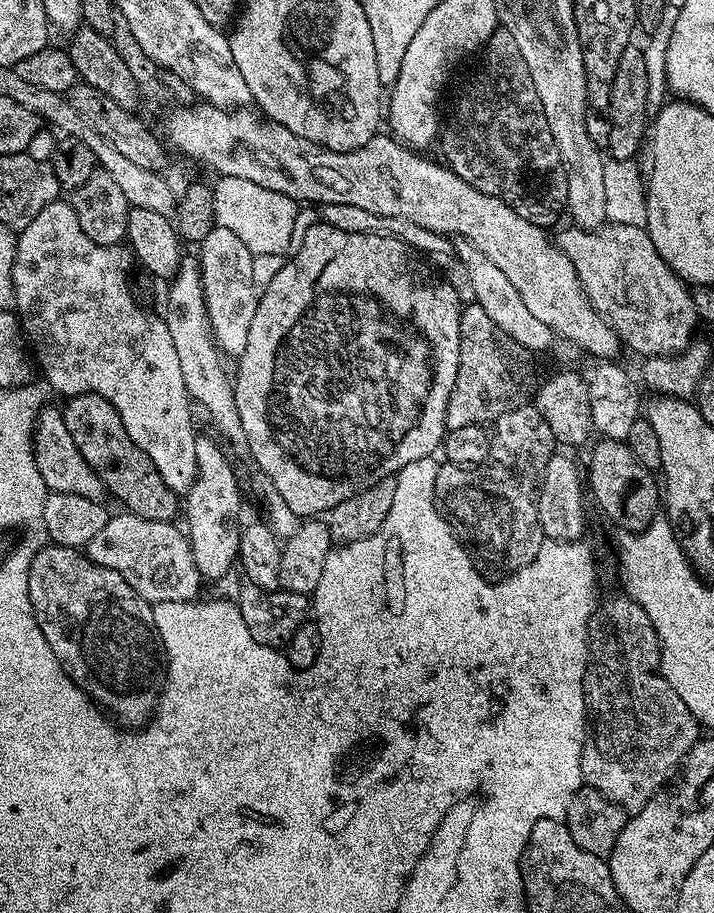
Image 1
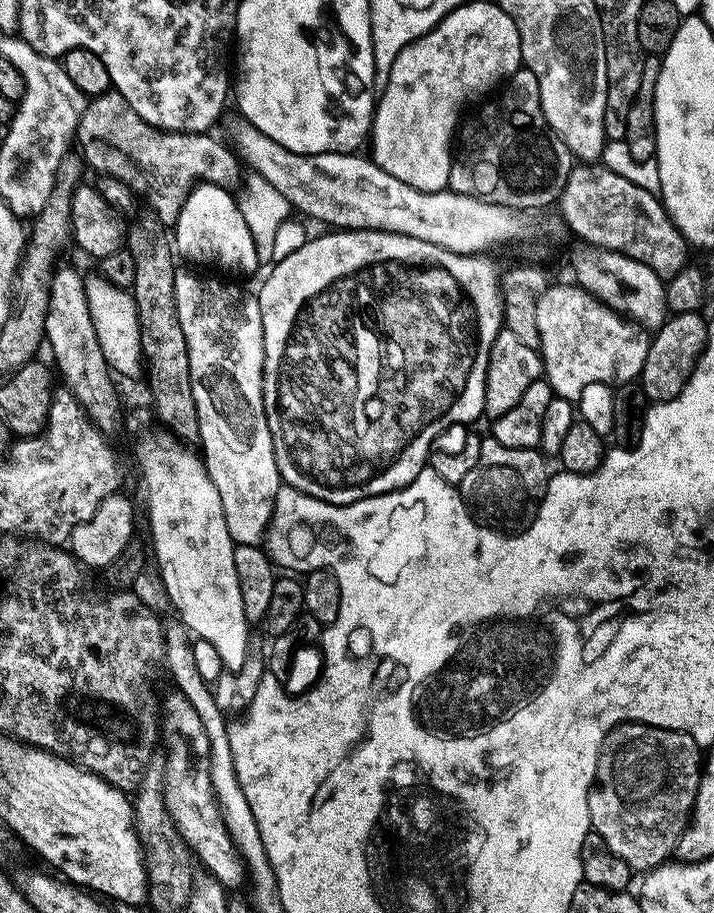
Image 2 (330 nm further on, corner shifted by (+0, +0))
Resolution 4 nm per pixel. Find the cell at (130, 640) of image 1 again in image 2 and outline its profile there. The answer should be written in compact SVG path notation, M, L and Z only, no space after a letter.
M171 691L170 696L162 706L162 744L168 747L168 769L162 773L165 796L172 821L180 831L180 837L192 852L197 861L204 863L203 871L213 876L227 890L245 887L249 879L249 872L244 859L231 840L227 832L226 822L220 812L219 802L216 800L214 786L211 784L210 738L206 734L206 726L202 726L202 718L198 718L198 710L190 706L190 702L181 692Z

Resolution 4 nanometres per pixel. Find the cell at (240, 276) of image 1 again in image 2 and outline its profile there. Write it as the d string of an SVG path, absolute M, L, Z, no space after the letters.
M177 271L174 278L174 302L178 306L178 323L182 326L182 334L186 334L186 346L190 354L190 386L194 390L194 406L198 410L198 430L200 438L199 447L204 447L202 459L206 470L210 474L210 482L218 489L218 498L222 498L222 514L226 514L226 530L230 530L230 538L233 544L254 544L259 545L265 539L269 525L272 522L272 511L275 510L275 502L278 492L282 487L278 462L274 454L274 442L270 434L268 419L264 413L264 331L262 330L262 310L259 299L252 296L244 288L236 284L227 284L227 279L211 280L211 275L200 274L195 276L192 272Z

